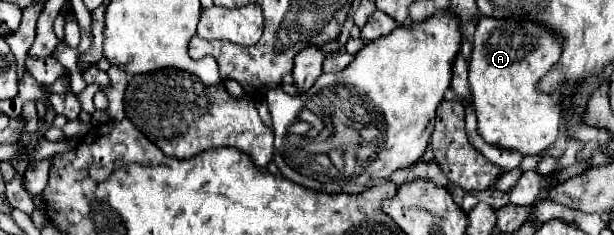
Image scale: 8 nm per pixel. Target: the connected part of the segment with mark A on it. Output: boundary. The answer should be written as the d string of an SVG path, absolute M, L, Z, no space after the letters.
M497 18L479 20L469 60L469 86L477 114L477 132L487 144L535 156L557 140L561 126L559 96L541 94L535 86L559 60L559 54L559 40L539 24Z

